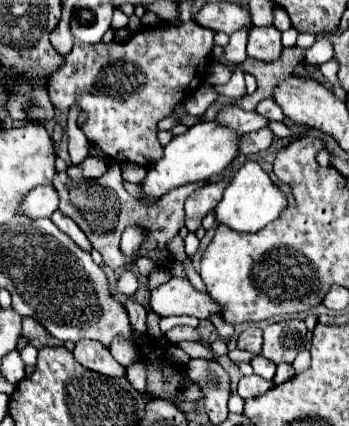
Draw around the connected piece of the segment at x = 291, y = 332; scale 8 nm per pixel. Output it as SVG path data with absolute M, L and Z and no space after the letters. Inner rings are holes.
M283 320L269 324L263 330L263 356L273 360L275 364L279 362L293 362L297 352L305 348L307 344L307 328L303 320Z

